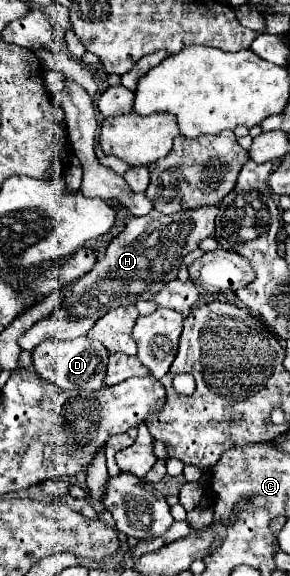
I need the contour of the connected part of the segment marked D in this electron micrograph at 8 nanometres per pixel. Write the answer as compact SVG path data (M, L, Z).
M78 337L72 341L58 341L50 339L46 343L40 343L32 351L34 371L40 379L54 383L62 391L70 389L86 389L86 391L98 391L104 387L104 373L108 363L108 351L102 343L92 341L88 337Z

